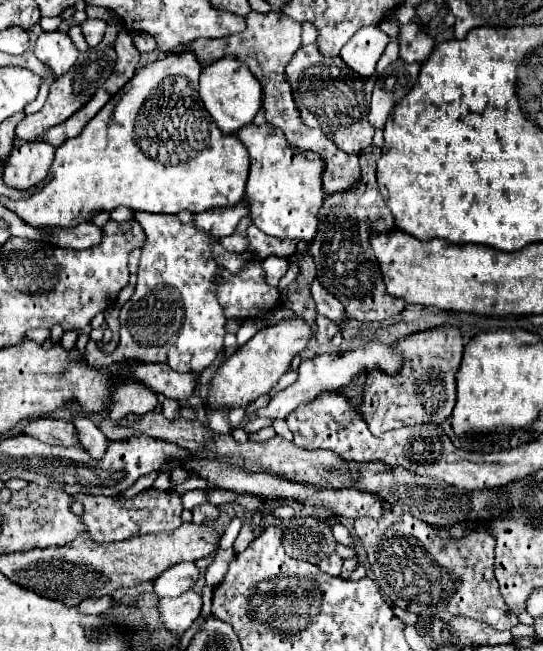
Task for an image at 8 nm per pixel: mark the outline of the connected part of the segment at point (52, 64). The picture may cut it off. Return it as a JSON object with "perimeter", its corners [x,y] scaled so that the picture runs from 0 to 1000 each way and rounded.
{"perimeter":[[[79,49],[64,65],[64,86],[90,101],[101,120],[127,111],[127,104],[142,95],[142,74],[120,49]]]}

